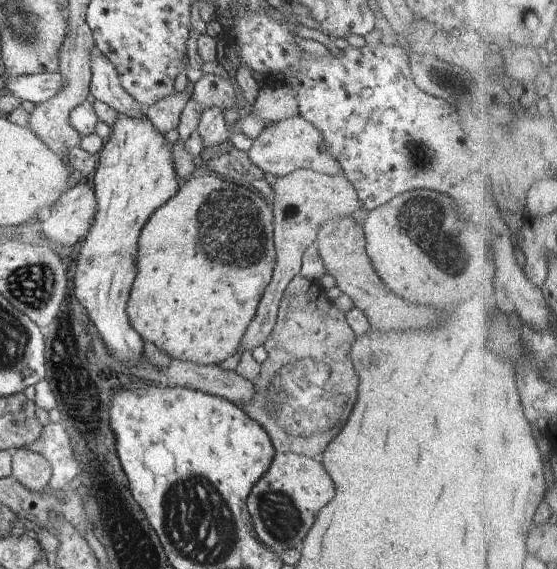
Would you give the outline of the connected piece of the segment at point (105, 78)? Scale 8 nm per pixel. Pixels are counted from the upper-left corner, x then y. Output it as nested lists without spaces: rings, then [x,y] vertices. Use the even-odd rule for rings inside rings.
[[[97,48],[90,53],[90,66],[90,93],[96,100],[116,109],[119,114],[127,114],[132,118],[145,112],[145,108],[123,89],[117,67]]]

